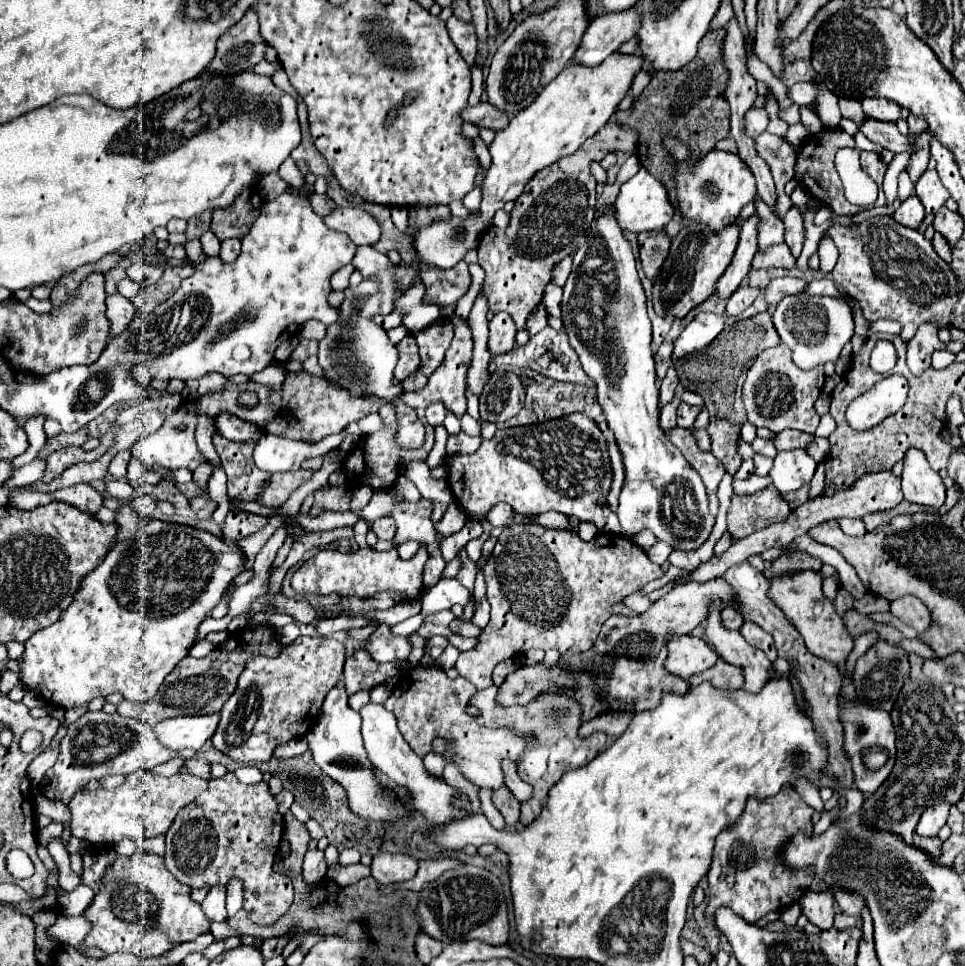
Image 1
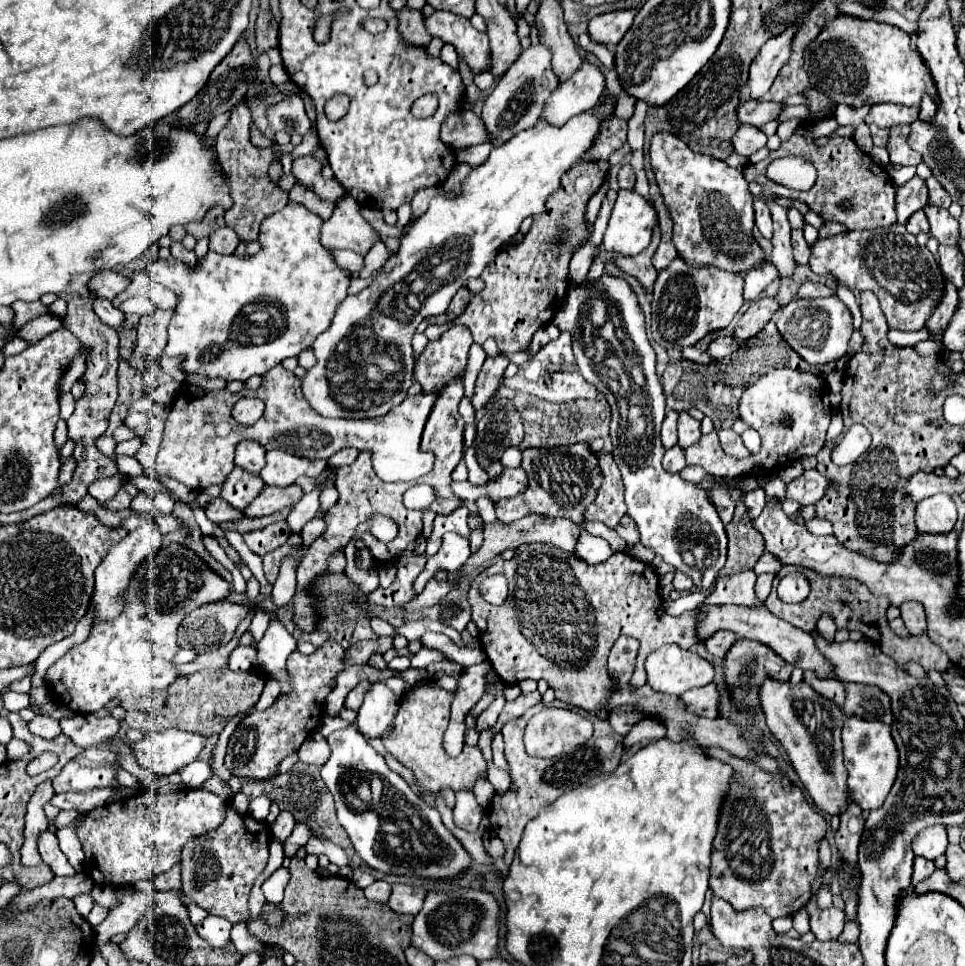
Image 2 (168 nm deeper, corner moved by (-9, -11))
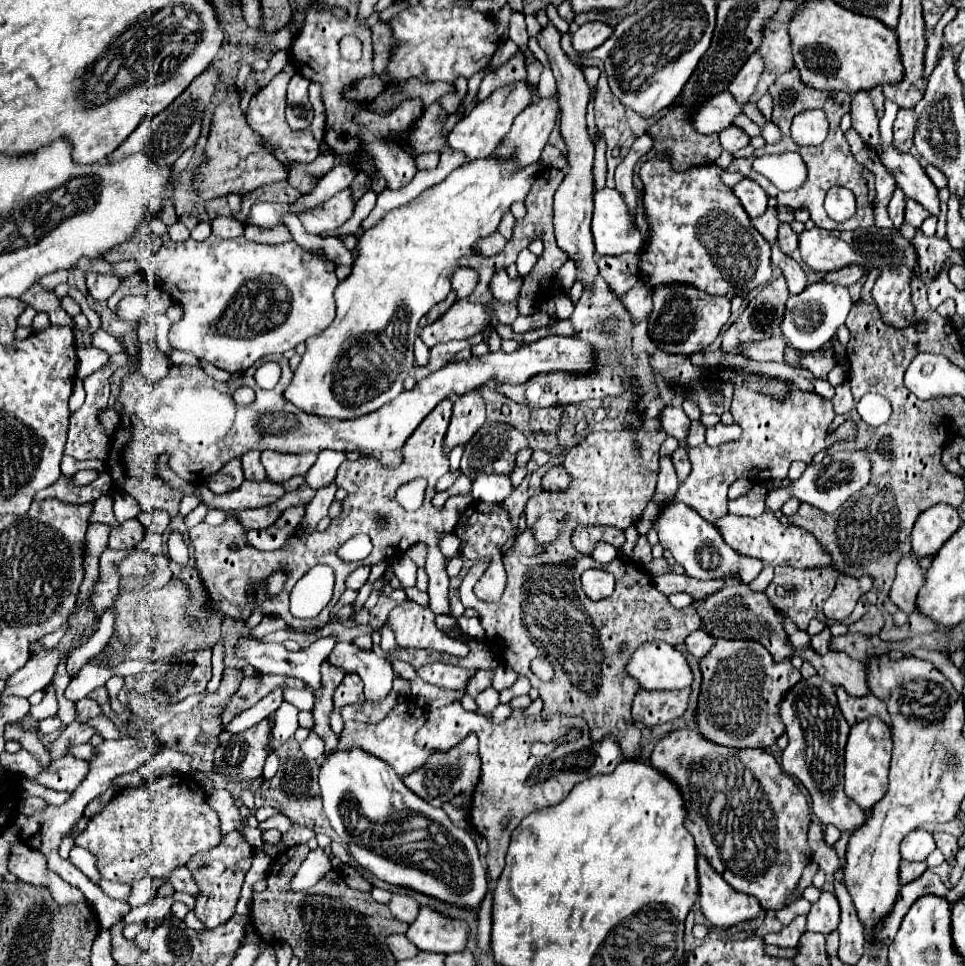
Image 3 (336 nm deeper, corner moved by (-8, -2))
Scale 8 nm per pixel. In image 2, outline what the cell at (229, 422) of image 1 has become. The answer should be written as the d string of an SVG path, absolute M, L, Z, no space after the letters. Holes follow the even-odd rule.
M245 440L237 446L235 454L235 466L247 470L249 474L259 474L261 468L265 466L265 450L257 442Z

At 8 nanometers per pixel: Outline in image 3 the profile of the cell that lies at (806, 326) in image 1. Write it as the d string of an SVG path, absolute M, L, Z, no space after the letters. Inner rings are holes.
M818 281L814 285L808 285L804 293L788 297L780 329L792 347L804 353L812 353L812 351L818 351L824 343L828 343L836 335L838 327L844 325L850 313L850 307L852 307L852 299L846 287Z

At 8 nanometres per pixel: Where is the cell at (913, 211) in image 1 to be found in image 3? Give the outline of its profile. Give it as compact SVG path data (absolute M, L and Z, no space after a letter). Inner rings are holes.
M912 199L906 201L906 223L912 227L920 227L924 223L924 219L928 217L928 213L924 213L924 207Z

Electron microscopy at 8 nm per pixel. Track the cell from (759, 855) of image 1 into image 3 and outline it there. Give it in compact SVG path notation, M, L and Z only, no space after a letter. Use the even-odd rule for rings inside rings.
M678 729L678 731L672 731L668 737L664 737L652 751L650 755L650 763L668 773L672 777L672 781L678 781L682 793L684 793L684 799L686 799L686 805L688 805L688 829L690 833L694 835L694 841L696 841L696 849L702 857L708 859L708 863L722 875L722 879L736 891L740 893L748 893L748 895L754 895L760 905L764 905L764 909L782 909L788 901L790 895L794 895L796 887L798 887L798 881L802 877L802 871L804 867L810 863L812 859L812 853L810 853L810 847L808 847L808 839L806 839L806 833L808 833L808 827L812 823L812 817L810 817L810 805L804 797L804 793L798 789L796 781L784 773L784 769L776 763L774 755L766 753L764 749L734 749L734 747L724 747L724 745L718 745L714 741L704 741L704 737L698 733L698 731L688 731L688 729Z

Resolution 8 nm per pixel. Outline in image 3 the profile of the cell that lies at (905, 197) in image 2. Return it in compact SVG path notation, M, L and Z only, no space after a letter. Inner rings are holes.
M896 189L890 199L890 205L888 205L888 215L896 227L900 227L904 223L904 207L906 207L906 195L904 195L904 191Z

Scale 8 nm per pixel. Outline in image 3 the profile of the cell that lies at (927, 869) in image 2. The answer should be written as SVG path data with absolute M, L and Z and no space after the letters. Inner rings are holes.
M902 861L902 865L900 865L900 883L904 885L904 883L910 883L910 881L918 879L926 869L928 869L926 861L914 861L914 863Z

